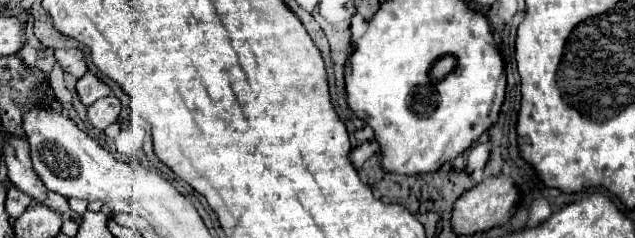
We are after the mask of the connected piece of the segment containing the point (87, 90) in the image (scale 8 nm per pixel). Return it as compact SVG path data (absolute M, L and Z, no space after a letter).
M87 72L87 74L85 74L83 78L79 78L79 82L77 82L77 94L79 94L81 102L83 102L85 106L89 106L89 104L93 104L95 100L111 94L111 88L109 88L105 82L101 82L93 72Z

